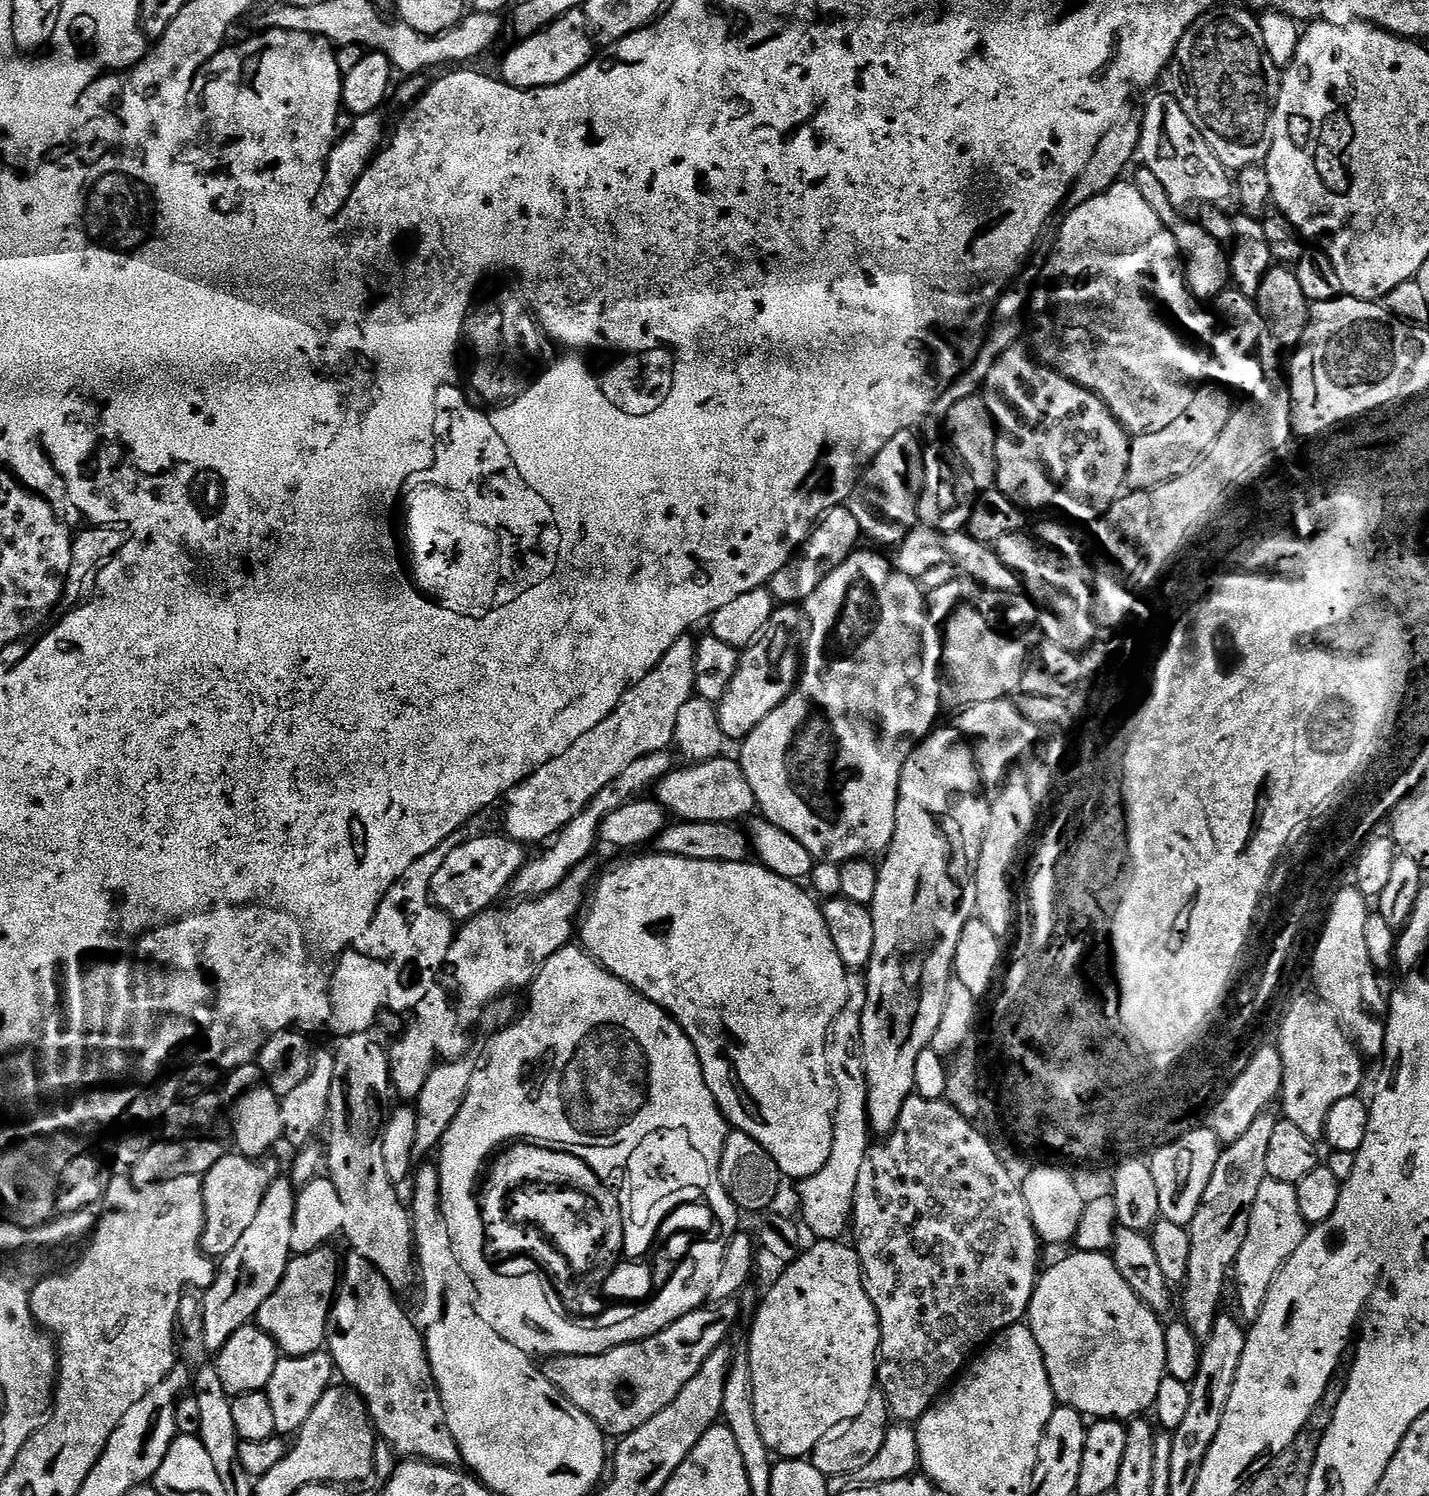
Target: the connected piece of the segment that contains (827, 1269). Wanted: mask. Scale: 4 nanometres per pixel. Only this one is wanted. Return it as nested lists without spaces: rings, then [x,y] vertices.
[[[821,1240],[813,1245],[813,1248],[805,1247],[799,1253],[801,1256],[773,1282],[772,1289],[765,1294],[764,1301],[752,1320],[752,1333],[746,1337],[750,1354],[750,1374],[754,1382],[754,1418],[758,1418],[758,1430],[762,1430],[762,1442],[766,1442],[769,1452],[780,1458],[804,1458],[811,1454],[814,1446],[818,1446],[818,1442],[822,1440],[822,1434],[826,1434],[826,1430],[834,1430],[834,1426],[858,1418],[858,1414],[866,1410],[878,1384],[876,1366],[880,1355],[880,1323],[874,1310],[874,1302],[870,1302],[870,1294],[864,1285],[864,1272],[860,1268],[855,1247],[848,1245],[847,1248],[840,1240]]]

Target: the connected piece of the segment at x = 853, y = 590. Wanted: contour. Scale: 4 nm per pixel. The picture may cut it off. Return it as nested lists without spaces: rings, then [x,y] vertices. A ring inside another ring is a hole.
[[[853,552],[850,558],[846,558],[846,562],[842,562],[824,579],[822,586],[818,586],[818,590],[814,590],[808,600],[803,601],[802,612],[806,617],[806,628],[808,624],[808,637],[805,635],[802,640],[802,667],[796,689],[778,707],[770,710],[770,714],[766,714],[766,718],[762,718],[762,722],[758,722],[752,732],[743,737],[739,745],[738,763],[746,774],[746,782],[750,782],[750,790],[754,790],[754,798],[765,819],[798,838],[798,842],[810,850],[813,861],[829,860],[832,864],[842,865],[848,860],[875,857],[875,852],[883,854],[892,845],[902,770],[917,743],[937,727],[936,719],[942,713],[940,685],[944,638],[941,625],[935,624],[928,614],[926,592],[917,577],[898,571],[889,557],[887,560],[876,552]]]

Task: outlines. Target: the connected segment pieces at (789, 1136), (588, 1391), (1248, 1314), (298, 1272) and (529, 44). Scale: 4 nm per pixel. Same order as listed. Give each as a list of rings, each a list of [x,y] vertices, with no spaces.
[[[644,854],[633,855],[636,856],[633,860],[614,865],[604,877],[601,875],[595,881],[594,895],[578,928],[579,943],[608,972],[650,998],[650,1002],[659,1008],[666,1009],[668,1015],[680,1023],[690,1042],[694,1042],[694,1050],[702,1062],[706,1086],[710,1086],[710,1094],[714,1094],[724,1112],[724,1119],[733,1129],[750,1134],[750,1138],[754,1138],[754,1142],[758,1142],[767,1150],[770,1158],[778,1162],[785,1177],[793,1176],[793,1181],[799,1182],[818,1174],[818,1170],[822,1170],[830,1158],[836,1117],[836,1083],[832,1081],[832,1072],[828,1069],[828,1038],[836,1015],[848,1001],[850,975],[838,950],[834,948],[834,938],[830,938],[821,905],[807,891],[804,893],[797,881],[782,878],[759,862],[698,862],[667,854],[640,855]]]
[[[735,1299],[721,1300],[713,1303],[713,1308],[696,1308],[658,1334],[636,1340],[633,1344],[612,1348],[602,1356],[553,1356],[543,1365],[543,1374],[563,1396],[574,1402],[574,1406],[590,1414],[592,1420],[609,1437],[623,1438],[638,1430],[638,1426],[650,1422],[654,1414],[666,1410],[666,1406],[670,1406],[670,1402],[682,1394],[682,1386],[686,1386],[686,1382],[690,1382],[690,1378],[702,1370],[702,1362],[706,1362],[706,1358],[710,1358],[710,1354],[714,1354],[714,1350],[718,1350],[727,1341],[724,1339],[731,1334],[740,1316],[740,1308],[736,1303]]]
[[[1269,1179],[1262,1182],[1262,1190],[1258,1190],[1258,1198],[1252,1203],[1246,1219],[1248,1233],[1236,1259],[1234,1288],[1236,1284],[1236,1300],[1240,1303],[1241,1312],[1239,1315],[1245,1321],[1251,1322],[1258,1318],[1266,1302],[1266,1294],[1290,1254],[1294,1254],[1294,1250],[1302,1246],[1309,1225],[1302,1218],[1302,1210],[1298,1210],[1296,1186]]]
[[[332,1246],[293,1255],[288,1261],[288,1269],[282,1282],[278,1282],[278,1290],[262,1302],[262,1310],[258,1310],[255,1318],[258,1327],[272,1336],[284,1356],[305,1356],[325,1347],[341,1275],[342,1256]]]
[[[583,11],[568,12],[544,31],[516,42],[504,56],[504,65],[498,71],[499,79],[515,88],[549,88],[561,84],[592,63],[594,53],[591,39],[590,25]]]

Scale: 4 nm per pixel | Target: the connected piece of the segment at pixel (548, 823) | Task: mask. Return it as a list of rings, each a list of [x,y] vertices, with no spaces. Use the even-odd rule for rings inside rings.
[[[691,635],[678,638],[678,642],[674,642],[674,646],[666,650],[662,662],[658,662],[658,666],[654,666],[654,670],[650,670],[646,678],[633,684],[612,713],[602,718],[598,726],[582,734],[582,738],[578,738],[578,742],[574,742],[570,750],[566,750],[566,754],[553,755],[552,760],[546,761],[545,764],[543,761],[523,782],[507,789],[508,805],[504,808],[503,835],[511,840],[519,840],[525,846],[540,843],[543,845],[551,841],[576,815],[582,814],[598,792],[622,774],[626,766],[630,766],[638,758],[667,749],[675,741],[678,714],[682,714],[682,706],[686,706],[688,699],[696,692],[697,641],[692,639]]]

